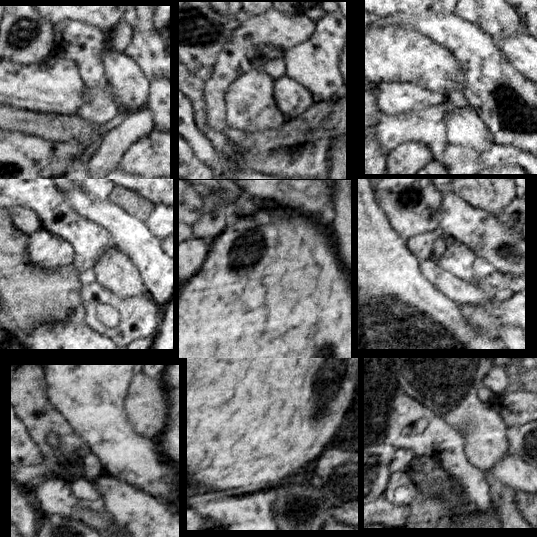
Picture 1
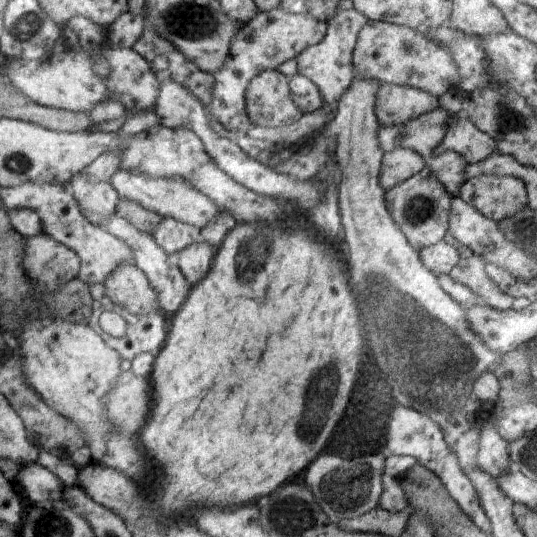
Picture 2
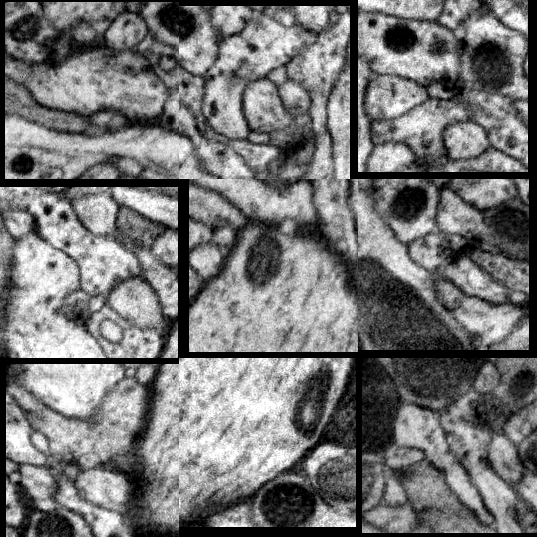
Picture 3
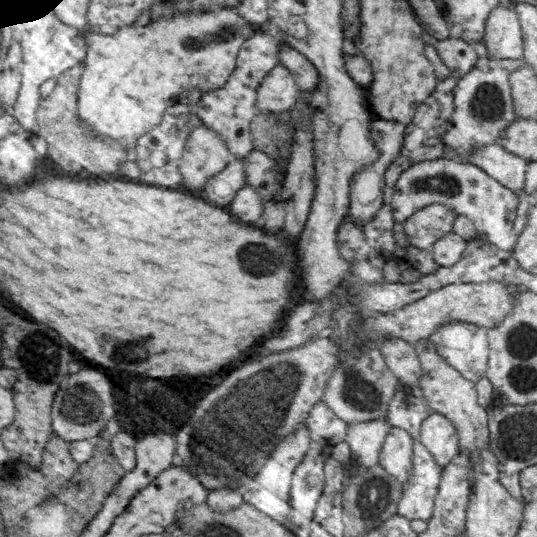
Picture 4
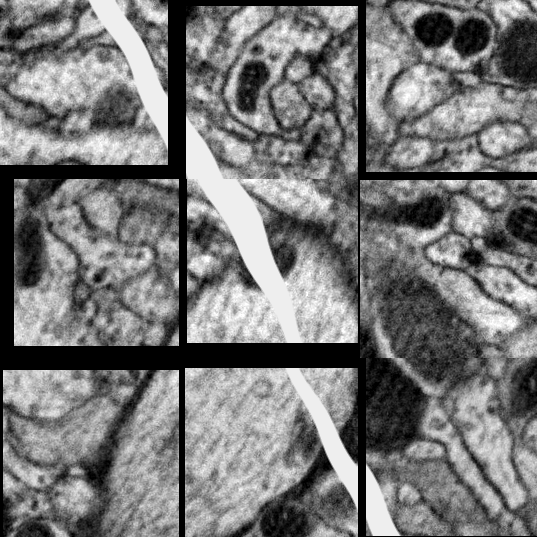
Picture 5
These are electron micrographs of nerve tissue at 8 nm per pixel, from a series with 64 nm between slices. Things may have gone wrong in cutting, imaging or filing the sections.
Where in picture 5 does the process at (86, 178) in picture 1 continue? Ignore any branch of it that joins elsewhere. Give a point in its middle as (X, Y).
(104, 212)

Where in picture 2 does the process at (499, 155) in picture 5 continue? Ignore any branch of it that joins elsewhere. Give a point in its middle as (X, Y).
(475, 145)

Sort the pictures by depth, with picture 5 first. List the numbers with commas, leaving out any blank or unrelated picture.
5, 4, 3, 2, 1

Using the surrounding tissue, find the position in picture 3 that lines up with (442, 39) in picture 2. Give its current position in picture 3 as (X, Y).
(432, 32)

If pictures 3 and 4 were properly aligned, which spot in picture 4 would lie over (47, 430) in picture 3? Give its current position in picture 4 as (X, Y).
(54, 95)

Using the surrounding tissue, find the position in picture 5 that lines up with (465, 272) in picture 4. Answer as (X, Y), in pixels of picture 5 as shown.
(344, 82)

